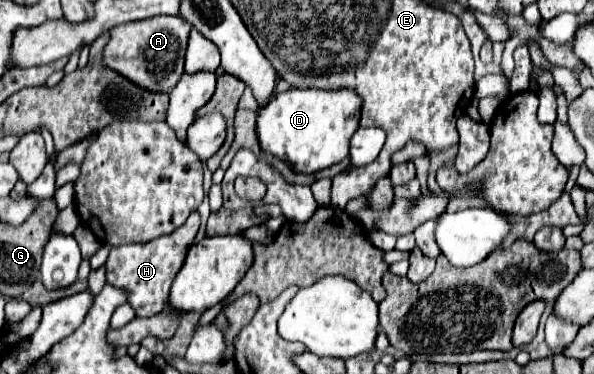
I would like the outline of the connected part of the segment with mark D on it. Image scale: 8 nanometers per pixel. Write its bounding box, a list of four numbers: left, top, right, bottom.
[259,89,363,173]

